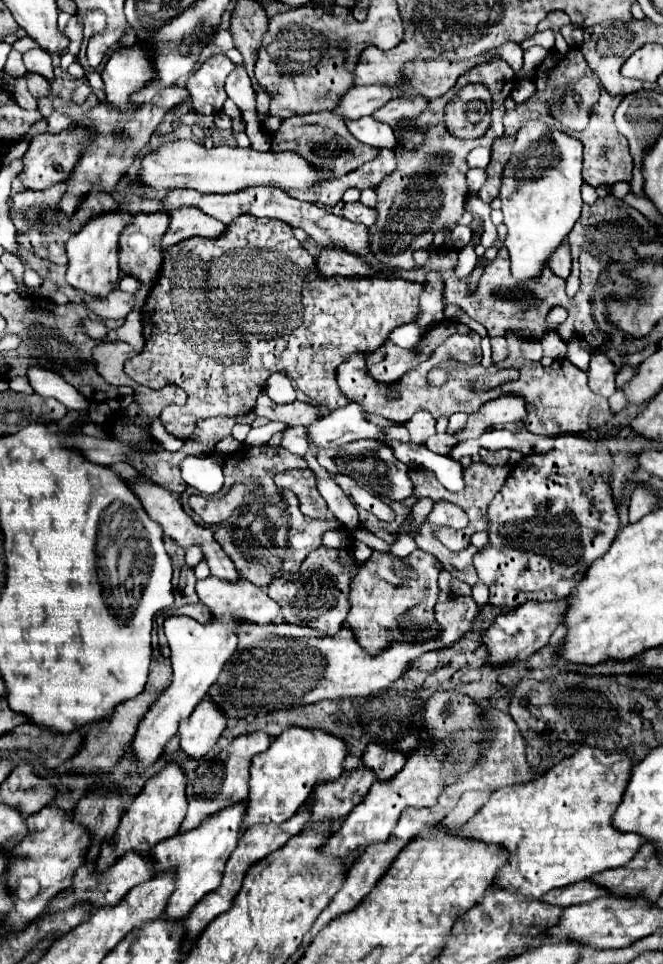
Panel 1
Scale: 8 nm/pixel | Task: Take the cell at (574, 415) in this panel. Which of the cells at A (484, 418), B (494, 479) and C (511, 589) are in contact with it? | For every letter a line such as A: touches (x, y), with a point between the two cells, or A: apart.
A: touches (523, 398)
B: apart
C: touches (569, 434)

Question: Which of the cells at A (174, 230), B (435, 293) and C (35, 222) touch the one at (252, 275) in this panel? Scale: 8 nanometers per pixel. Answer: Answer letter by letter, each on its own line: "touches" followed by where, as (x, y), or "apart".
A: touches (196, 235)
B: touches (419, 303)
C: apart

